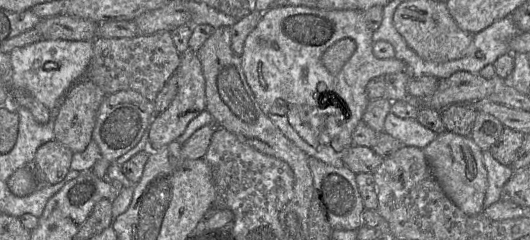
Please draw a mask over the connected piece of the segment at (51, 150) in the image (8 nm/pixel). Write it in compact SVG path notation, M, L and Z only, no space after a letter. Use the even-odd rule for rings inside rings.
M53 139L37 149L35 164L48 184L56 184L69 172L73 154L68 147Z

